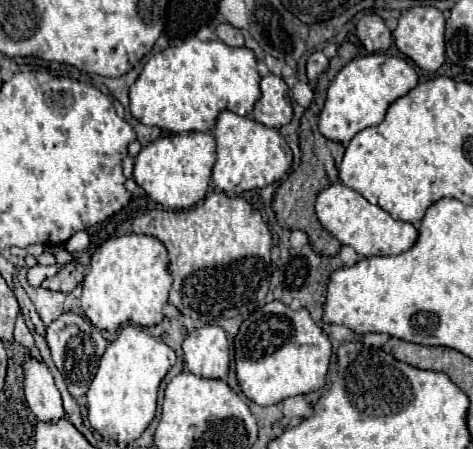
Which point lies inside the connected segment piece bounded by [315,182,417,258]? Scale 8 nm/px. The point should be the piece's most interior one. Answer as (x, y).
(345, 213)

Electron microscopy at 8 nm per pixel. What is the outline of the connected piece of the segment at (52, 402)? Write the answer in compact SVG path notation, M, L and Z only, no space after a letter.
M27 358L23 364L25 370L25 400L39 422L59 422L65 418L61 404L61 394L53 382L51 372L43 362Z

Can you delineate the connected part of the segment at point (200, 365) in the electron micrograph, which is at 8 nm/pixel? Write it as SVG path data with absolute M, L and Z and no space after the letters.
M203 326L183 340L183 368L199 378L225 378L229 372L229 348L225 330Z

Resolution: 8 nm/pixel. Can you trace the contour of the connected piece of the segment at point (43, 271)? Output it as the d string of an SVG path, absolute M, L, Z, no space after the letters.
M35 264L33 268L27 268L27 282L31 286L41 286L41 282L45 278L49 278L49 276L53 276L57 272L59 272L57 264L53 264L53 266L39 266L39 264Z

